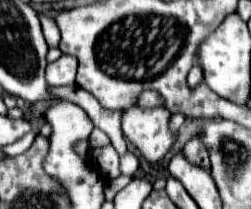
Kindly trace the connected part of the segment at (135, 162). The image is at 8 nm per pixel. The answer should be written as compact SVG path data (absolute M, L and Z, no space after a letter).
M124 153L122 157L120 157L120 171L122 171L122 175L128 175L128 177L132 177L139 168L139 159L134 153Z

